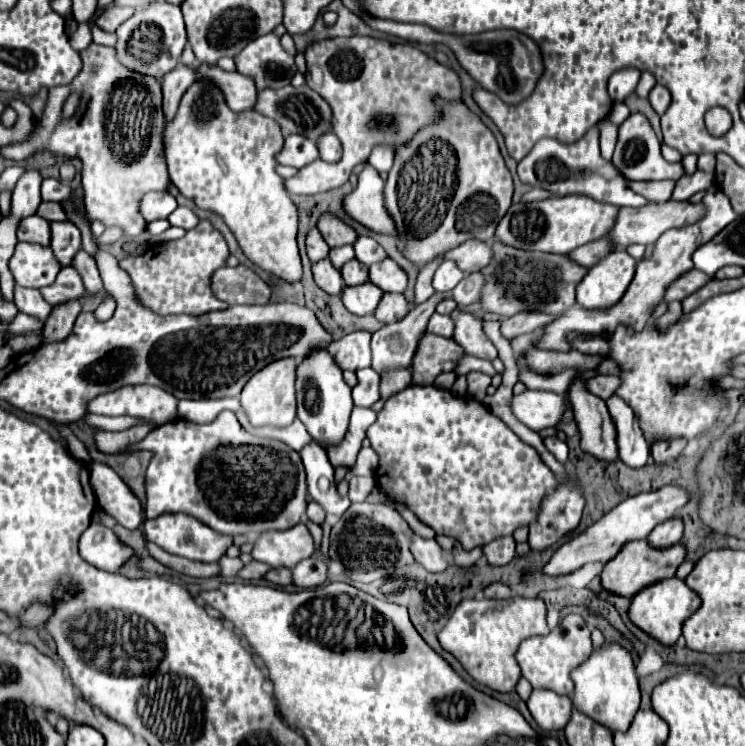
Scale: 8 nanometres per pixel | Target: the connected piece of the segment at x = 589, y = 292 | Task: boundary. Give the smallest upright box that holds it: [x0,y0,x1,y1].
[576,248,636,310]

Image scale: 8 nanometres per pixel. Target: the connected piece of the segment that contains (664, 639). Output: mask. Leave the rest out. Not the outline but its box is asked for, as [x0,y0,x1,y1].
[628,576,700,644]

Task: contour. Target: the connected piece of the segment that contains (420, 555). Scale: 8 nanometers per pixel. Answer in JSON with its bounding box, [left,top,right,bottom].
[410,534,446,572]

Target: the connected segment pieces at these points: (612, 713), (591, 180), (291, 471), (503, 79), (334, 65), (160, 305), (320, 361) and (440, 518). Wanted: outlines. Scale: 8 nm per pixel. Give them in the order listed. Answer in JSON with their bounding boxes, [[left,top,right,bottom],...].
[[572,642,640,730],[518,126,646,208],[123,410,306,534],[362,14,544,106],[284,36,462,194],[120,220,230,314],[296,346,354,444],[368,384,556,550]]

